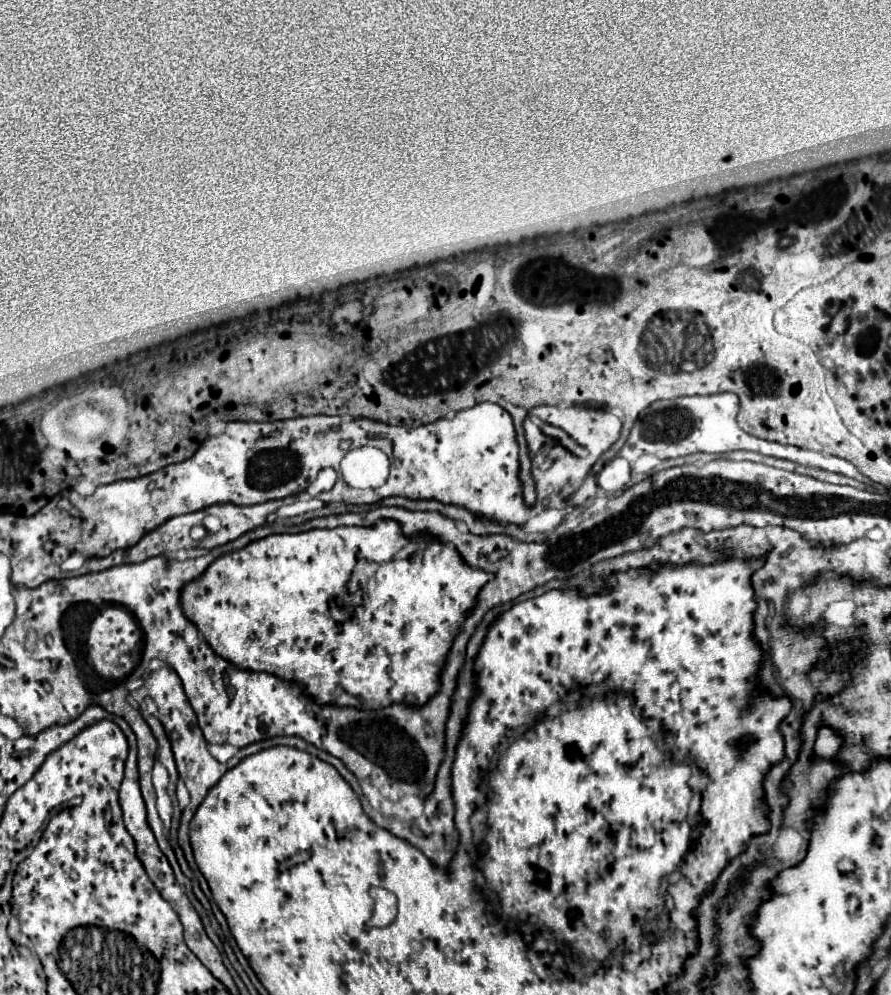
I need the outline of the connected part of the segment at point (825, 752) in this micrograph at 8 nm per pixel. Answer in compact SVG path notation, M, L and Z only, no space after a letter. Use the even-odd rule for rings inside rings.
M823 726L823 728L819 728L819 734L817 734L815 754L825 758L825 760L831 760L839 752L841 744L843 744L843 738L835 730Z

